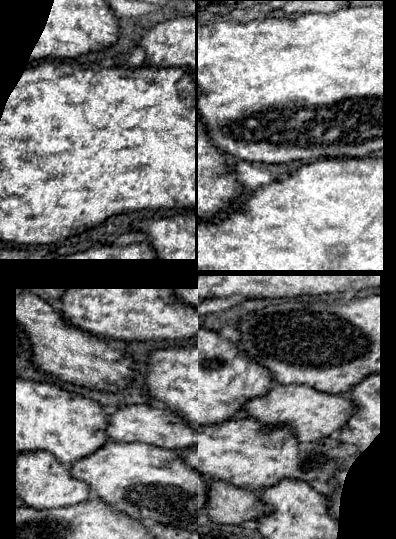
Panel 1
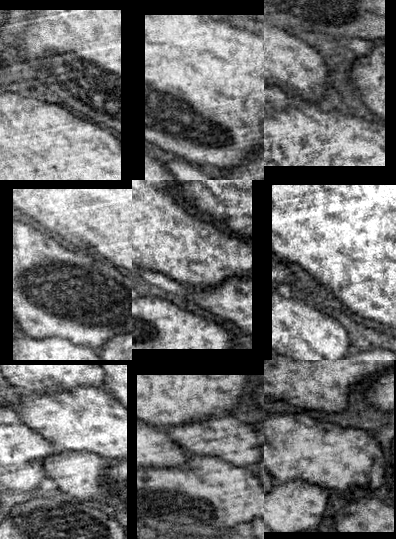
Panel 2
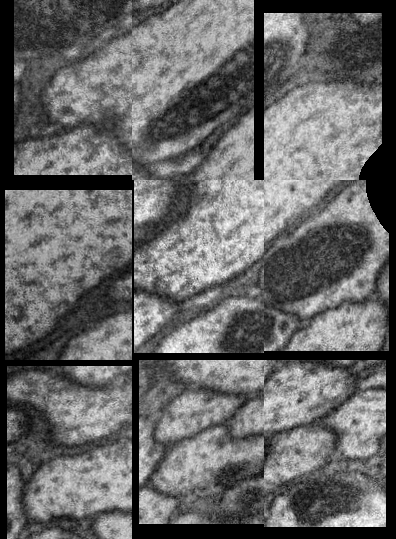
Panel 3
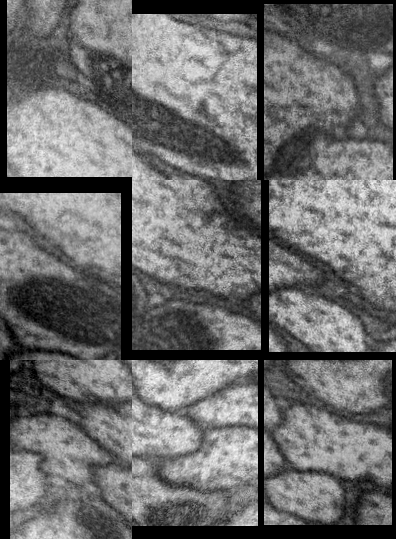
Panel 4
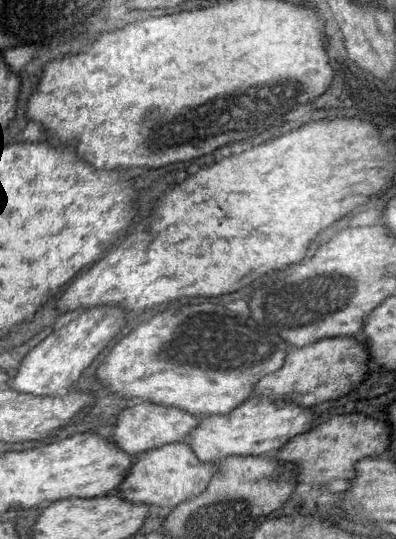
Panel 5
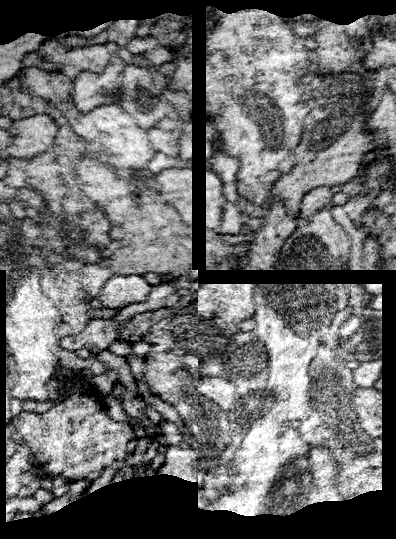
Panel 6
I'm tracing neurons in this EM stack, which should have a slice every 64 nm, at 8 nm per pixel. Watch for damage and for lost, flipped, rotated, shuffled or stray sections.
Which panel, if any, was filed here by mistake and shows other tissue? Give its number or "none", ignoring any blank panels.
6

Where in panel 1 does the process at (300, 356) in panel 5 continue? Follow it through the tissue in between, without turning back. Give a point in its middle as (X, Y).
(314, 415)

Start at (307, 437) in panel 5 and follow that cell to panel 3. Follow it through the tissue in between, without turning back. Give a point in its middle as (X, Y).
(368, 417)

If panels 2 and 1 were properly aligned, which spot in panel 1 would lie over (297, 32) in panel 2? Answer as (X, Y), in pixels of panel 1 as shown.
(172, 13)

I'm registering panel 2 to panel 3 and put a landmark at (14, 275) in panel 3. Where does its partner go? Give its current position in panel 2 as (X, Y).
(389, 254)

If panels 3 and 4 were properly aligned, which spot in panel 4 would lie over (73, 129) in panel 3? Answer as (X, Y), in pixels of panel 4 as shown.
(318, 128)

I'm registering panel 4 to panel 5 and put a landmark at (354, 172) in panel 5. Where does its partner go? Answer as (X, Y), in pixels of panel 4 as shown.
(48, 154)

